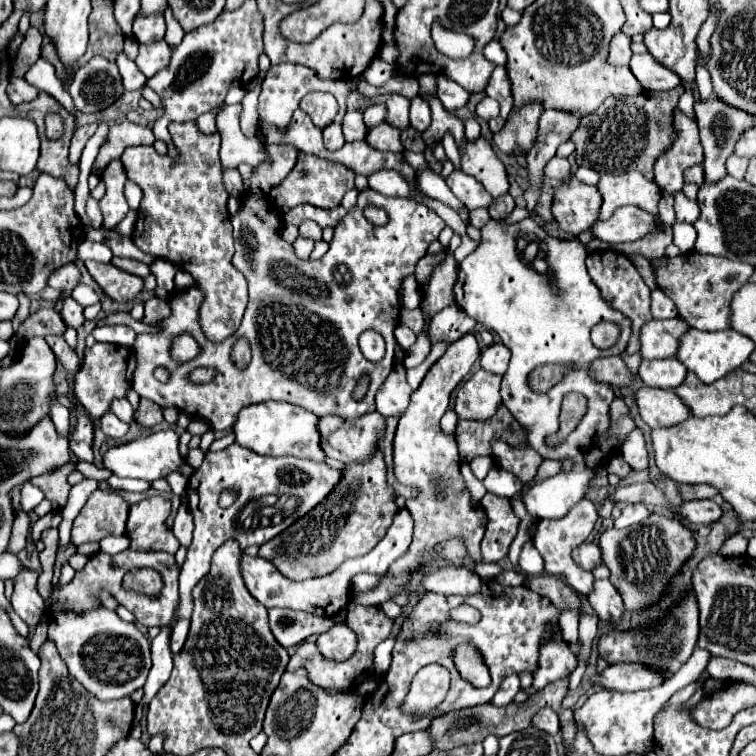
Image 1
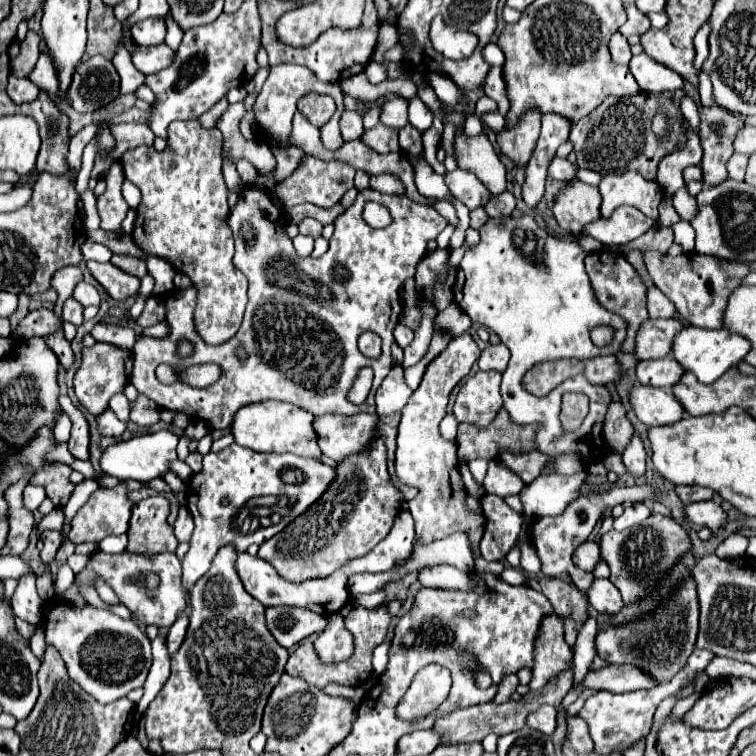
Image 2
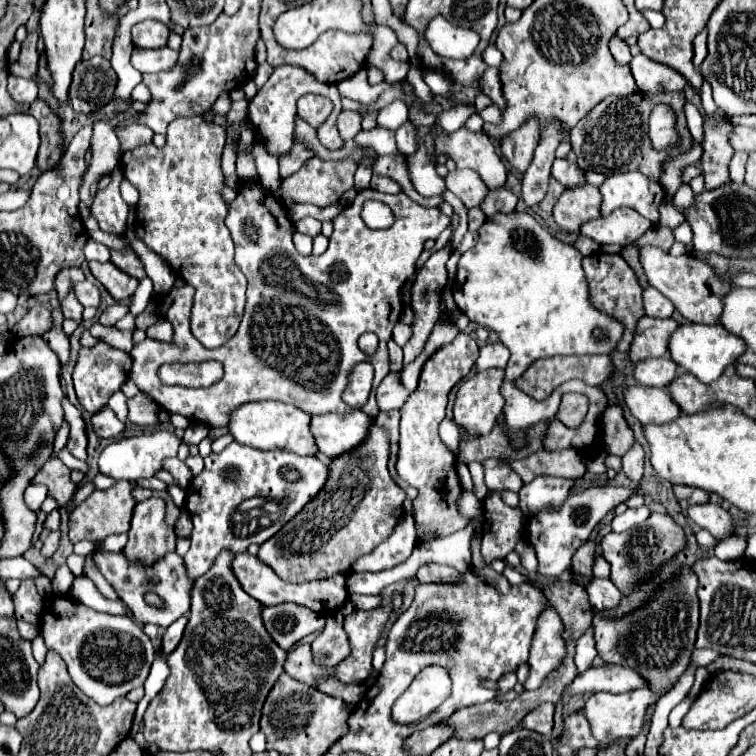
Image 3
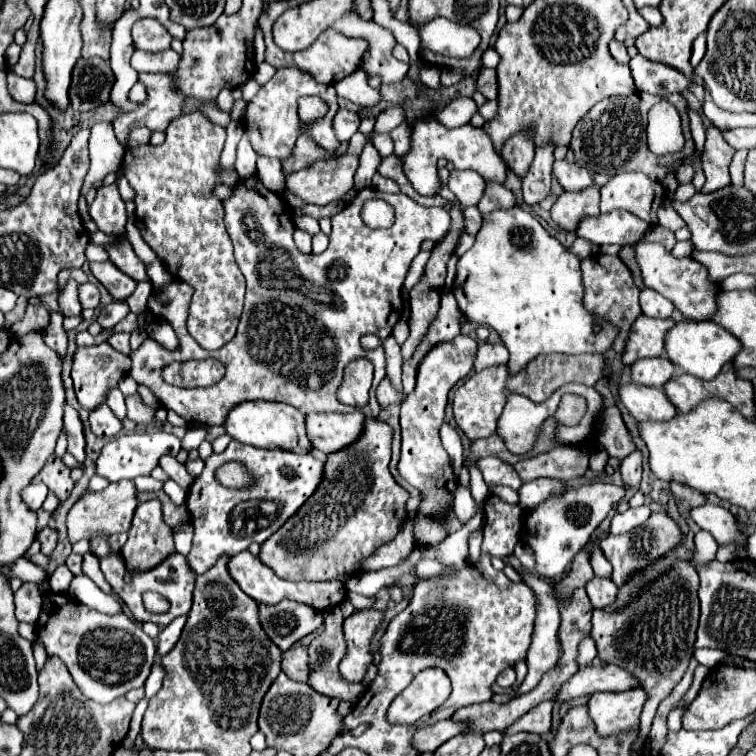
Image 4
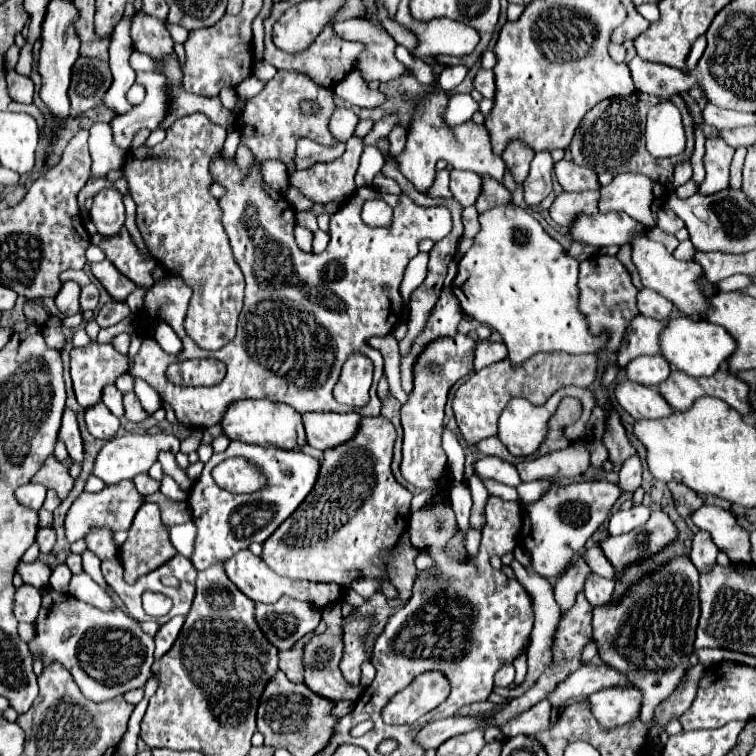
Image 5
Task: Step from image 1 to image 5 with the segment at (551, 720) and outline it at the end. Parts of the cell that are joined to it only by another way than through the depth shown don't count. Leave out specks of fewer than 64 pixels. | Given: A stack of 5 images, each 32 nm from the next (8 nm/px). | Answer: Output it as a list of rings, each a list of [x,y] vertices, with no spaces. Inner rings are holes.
[[[542,700],[536,706],[524,710],[522,714],[518,714],[512,720],[508,720],[506,724],[502,724],[500,730],[508,738],[516,736],[516,734],[536,734],[536,732],[548,728],[548,724],[550,724],[550,708],[552,706],[548,704],[548,700]]]

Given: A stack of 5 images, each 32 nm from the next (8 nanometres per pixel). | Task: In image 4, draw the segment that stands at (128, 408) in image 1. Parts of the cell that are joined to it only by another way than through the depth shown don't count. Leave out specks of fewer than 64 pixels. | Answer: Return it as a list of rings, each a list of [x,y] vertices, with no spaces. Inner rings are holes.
[[[110,388],[108,396],[106,396],[106,404],[110,406],[110,410],[122,420],[126,416],[126,406],[124,406],[124,394],[118,388]]]

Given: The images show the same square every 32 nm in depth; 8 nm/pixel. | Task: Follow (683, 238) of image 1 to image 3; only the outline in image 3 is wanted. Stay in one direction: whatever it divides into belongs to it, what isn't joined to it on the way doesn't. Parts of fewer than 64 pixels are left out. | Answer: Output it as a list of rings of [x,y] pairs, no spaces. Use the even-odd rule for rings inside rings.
[[[684,222],[680,228],[674,230],[674,236],[676,236],[678,242],[686,242],[686,244],[688,244],[688,250],[692,252],[692,230],[688,228],[686,222]]]

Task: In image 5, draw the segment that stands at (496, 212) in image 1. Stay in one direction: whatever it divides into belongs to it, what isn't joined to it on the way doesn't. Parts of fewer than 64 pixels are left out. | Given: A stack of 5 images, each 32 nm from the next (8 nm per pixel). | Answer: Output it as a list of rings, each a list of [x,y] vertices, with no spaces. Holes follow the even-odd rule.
[[[480,176],[482,178],[482,192],[476,200],[478,212],[486,212],[490,206],[494,208],[496,204],[508,204],[510,202],[510,192],[490,176]]]

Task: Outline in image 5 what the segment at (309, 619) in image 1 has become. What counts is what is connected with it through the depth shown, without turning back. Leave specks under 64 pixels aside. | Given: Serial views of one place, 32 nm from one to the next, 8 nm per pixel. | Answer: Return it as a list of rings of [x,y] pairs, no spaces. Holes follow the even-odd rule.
[[[282,596],[274,604],[256,602],[256,624],[262,634],[278,650],[290,650],[302,636],[310,634],[318,622],[320,612],[308,602],[290,600]]]

